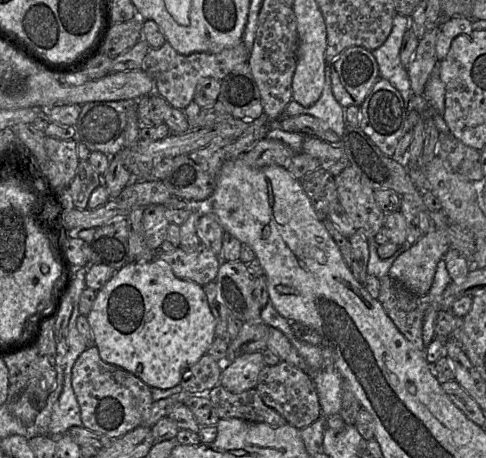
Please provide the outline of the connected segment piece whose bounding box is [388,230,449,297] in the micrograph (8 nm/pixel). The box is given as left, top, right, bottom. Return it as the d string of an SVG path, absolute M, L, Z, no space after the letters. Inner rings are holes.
M430 231L394 260L388 276L416 296L426 295L432 286L437 264L448 249L447 233Z

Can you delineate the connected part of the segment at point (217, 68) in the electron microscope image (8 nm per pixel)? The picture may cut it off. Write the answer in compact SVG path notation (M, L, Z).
M168 42L159 48L150 48L141 69L154 82L154 92L163 97L172 107L184 110L193 101L200 79L209 77L222 80L234 68L248 61L250 52L243 42L226 48L219 53L194 52L188 55L178 53Z

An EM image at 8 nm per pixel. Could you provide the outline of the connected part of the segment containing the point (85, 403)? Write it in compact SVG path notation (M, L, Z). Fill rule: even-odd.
M96 346L85 349L72 369L72 387L76 395L83 426L117 439L141 426L153 404L151 389L132 373L104 362Z

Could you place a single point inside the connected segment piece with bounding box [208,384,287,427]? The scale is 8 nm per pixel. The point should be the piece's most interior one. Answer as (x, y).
(248, 405)

